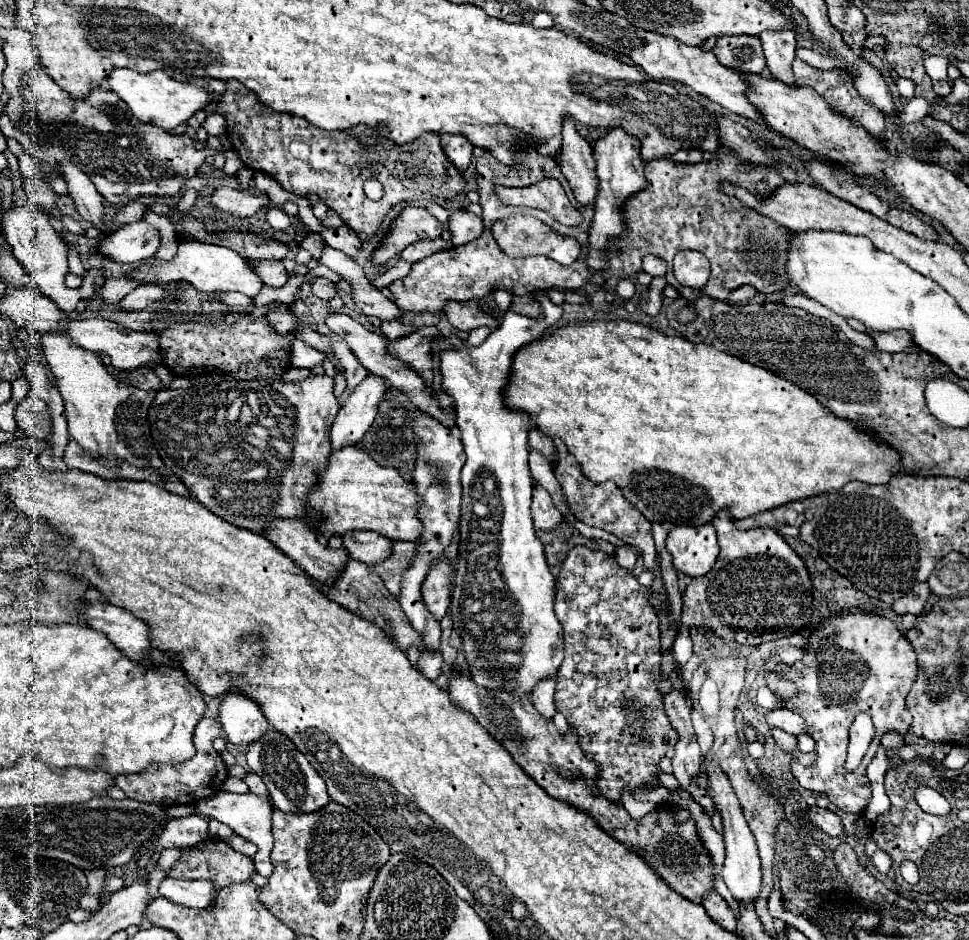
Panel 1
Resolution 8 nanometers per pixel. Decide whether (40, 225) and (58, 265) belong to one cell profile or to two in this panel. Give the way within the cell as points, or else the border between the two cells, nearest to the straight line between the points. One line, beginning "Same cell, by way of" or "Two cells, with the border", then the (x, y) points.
Same cell, by way of (53, 243)

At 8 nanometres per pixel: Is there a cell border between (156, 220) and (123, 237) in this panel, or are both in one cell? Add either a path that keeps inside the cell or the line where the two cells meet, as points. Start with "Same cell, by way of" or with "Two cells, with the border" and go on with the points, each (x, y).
Two cells, with the border (143, 220), (154, 226), (157, 230), (159, 230), (159, 233), (161, 234), (161, 245), (158, 251), (150, 259), (147, 259), (147, 261)

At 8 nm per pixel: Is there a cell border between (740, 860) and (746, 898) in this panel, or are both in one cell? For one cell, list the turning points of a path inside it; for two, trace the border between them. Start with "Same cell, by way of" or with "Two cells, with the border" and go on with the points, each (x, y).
Same cell, by way of (739, 886)

